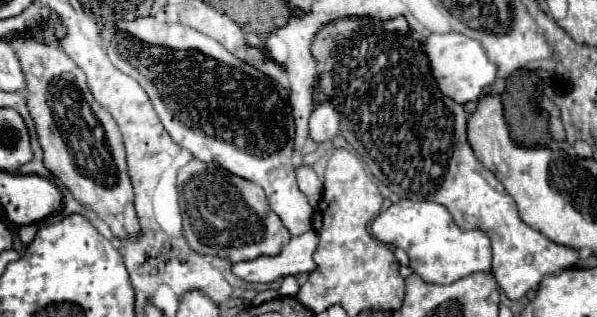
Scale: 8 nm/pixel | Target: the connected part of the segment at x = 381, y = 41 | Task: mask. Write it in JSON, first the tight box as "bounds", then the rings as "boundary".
{"bounds":[311,16,577,300],"boundary":[[[361,16],[337,18],[325,24],[325,28],[315,36],[317,38],[313,42],[311,54],[321,68],[317,86],[325,98],[339,106],[343,138],[353,150],[359,150],[371,174],[397,196],[443,204],[459,228],[485,230],[493,246],[491,272],[495,274],[495,280],[509,300],[519,300],[529,290],[535,290],[545,274],[557,274],[577,264],[577,250],[551,242],[539,230],[527,226],[519,218],[515,200],[507,194],[505,188],[501,188],[501,182],[495,174],[481,166],[481,162],[475,158],[473,148],[467,142],[469,114],[461,104],[453,102],[439,90],[431,74],[427,52],[423,50],[423,40],[409,30],[409,24],[403,16],[385,22]]]}

